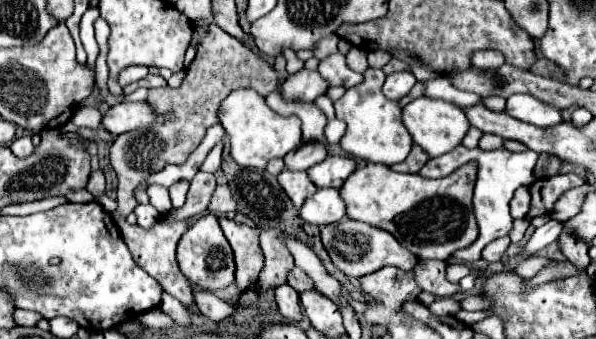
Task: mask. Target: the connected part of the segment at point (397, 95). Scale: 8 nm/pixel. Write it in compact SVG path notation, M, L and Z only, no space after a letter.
M396 71L396 73L390 73L384 81L384 95L392 101L398 101L402 99L410 89L412 85L416 83L416 77L410 73L410 71Z

